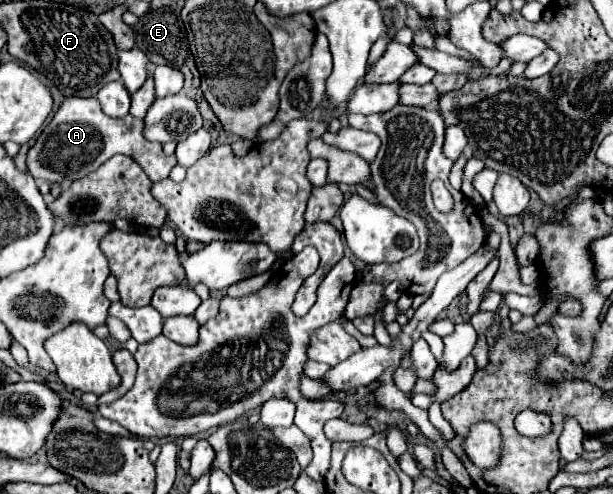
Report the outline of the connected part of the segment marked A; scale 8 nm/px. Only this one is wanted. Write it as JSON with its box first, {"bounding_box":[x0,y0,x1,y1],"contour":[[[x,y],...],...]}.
{"bounding_box":[26,97,176,181],"contour":[[[66,97],[54,119],[44,127],[36,143],[30,147],[26,155],[26,167],[34,179],[46,181],[66,181],[66,179],[80,179],[90,171],[98,169],[106,163],[112,155],[128,155],[132,157],[152,181],[166,179],[170,169],[176,165],[176,157],[168,157],[162,151],[160,143],[146,141],[142,135],[144,121],[132,115],[124,119],[112,119],[102,113],[98,99],[90,97]]]}

